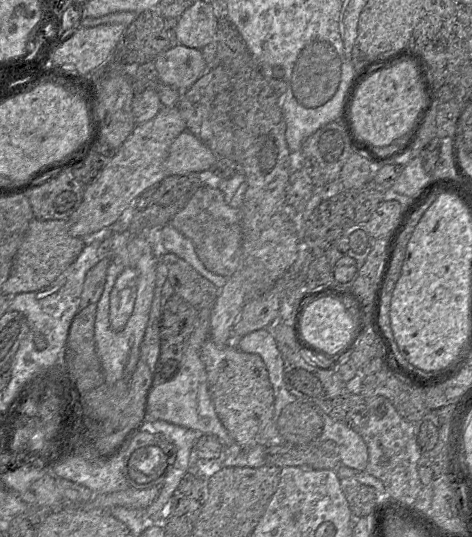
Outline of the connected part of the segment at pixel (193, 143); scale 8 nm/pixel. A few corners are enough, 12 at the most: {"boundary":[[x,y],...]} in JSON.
{"boundary":[[185,130],[165,161],[167,175],[210,175],[218,156]]}

